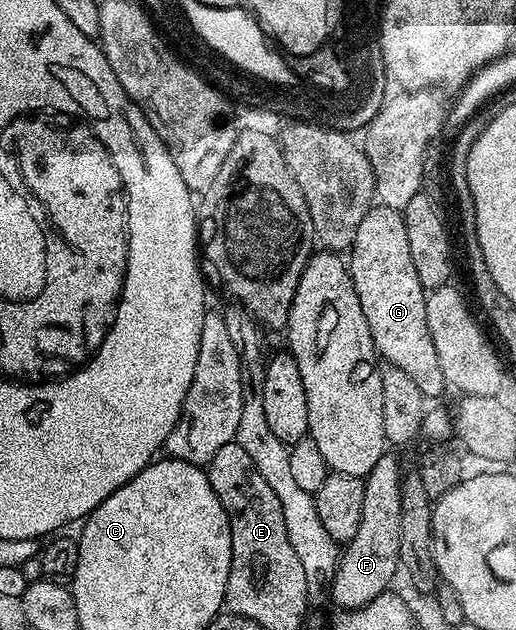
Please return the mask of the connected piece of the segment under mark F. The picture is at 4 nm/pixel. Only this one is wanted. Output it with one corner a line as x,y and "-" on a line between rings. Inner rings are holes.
387,454
372,466
364,478
364,514
360,514
360,530
341,549
338,569
329,585
330,596
342,610
363,608
381,592
387,591
392,576
400,565
400,494
404,479
398,460

